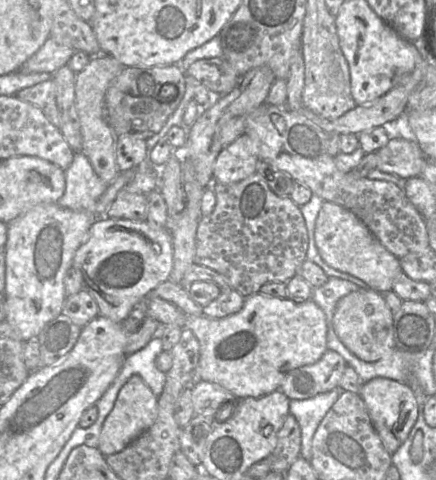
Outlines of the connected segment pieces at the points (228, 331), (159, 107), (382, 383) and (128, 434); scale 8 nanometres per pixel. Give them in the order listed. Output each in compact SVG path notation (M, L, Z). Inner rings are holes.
M256 293L245 297L243 308L239 312L224 318L185 315L185 328L194 333L200 345L196 380L218 384L236 398L260 398L279 390L289 371L316 363L328 349L326 317L312 299L299 303L289 298L274 298Z
M179 64L152 67L123 66L110 82L104 96L104 118L116 137L130 136L148 139L161 130L185 93L185 72ZM164 84L173 84L178 89L177 96L169 102L158 100Z
M377 377L366 382L359 393L369 413L372 424L384 448L393 455L407 439L418 416L418 402L413 390L405 383Z
M135 374L120 389L114 407L106 417L99 437L99 451L105 456L121 452L148 430L158 415L157 397L141 376Z

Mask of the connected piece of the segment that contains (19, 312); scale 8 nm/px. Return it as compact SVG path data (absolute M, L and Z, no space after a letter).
M136 168L120 172L99 198L94 212L72 210L58 203L37 204L7 223L7 241L4 245L6 260L5 311L10 324L17 330L23 341L36 339L43 327L62 313L67 297L64 288L66 271L73 265L74 255L85 241L94 221L106 214L118 192L132 180Z

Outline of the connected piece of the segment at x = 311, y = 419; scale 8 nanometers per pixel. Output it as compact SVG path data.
M335 388L304 400L290 400L289 412L295 417L301 428L300 456L310 463L312 458L313 436L333 404L339 398L341 390Z

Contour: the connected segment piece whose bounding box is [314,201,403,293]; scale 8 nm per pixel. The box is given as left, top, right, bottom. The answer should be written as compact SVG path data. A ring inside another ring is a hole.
M323 202L316 219L314 236L319 254L329 266L362 280L377 292L391 291L403 273L399 259L380 243L352 211L338 204Z

